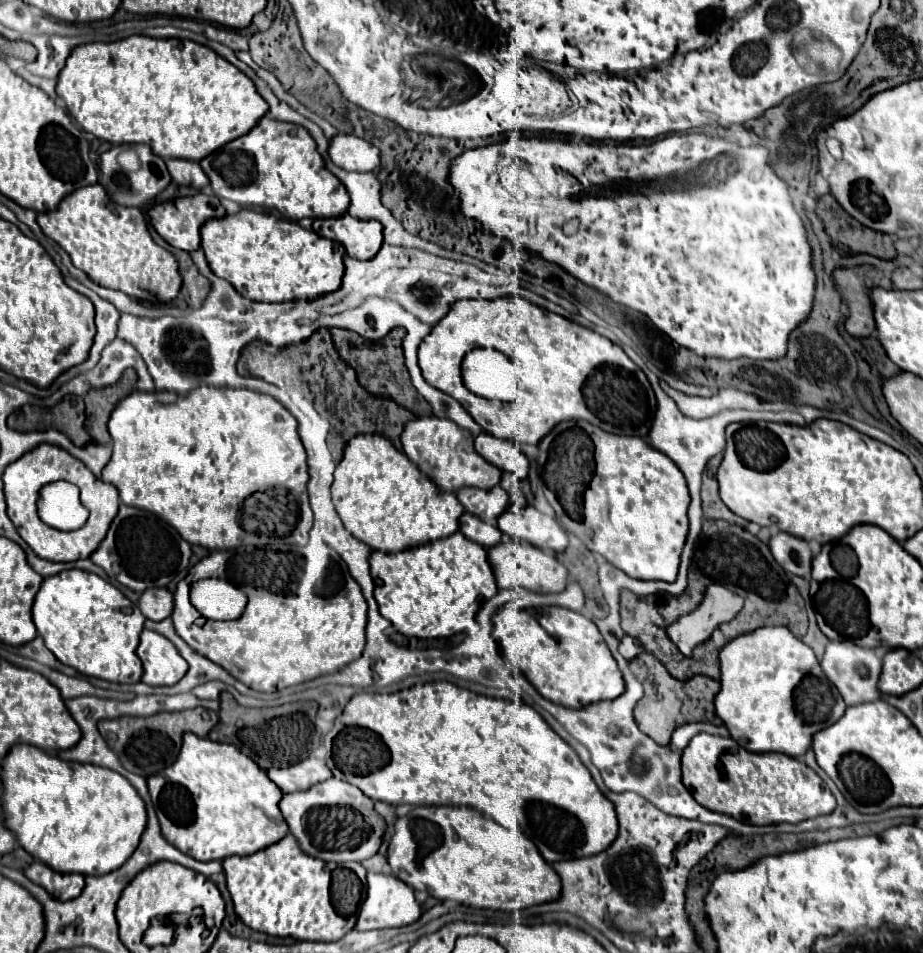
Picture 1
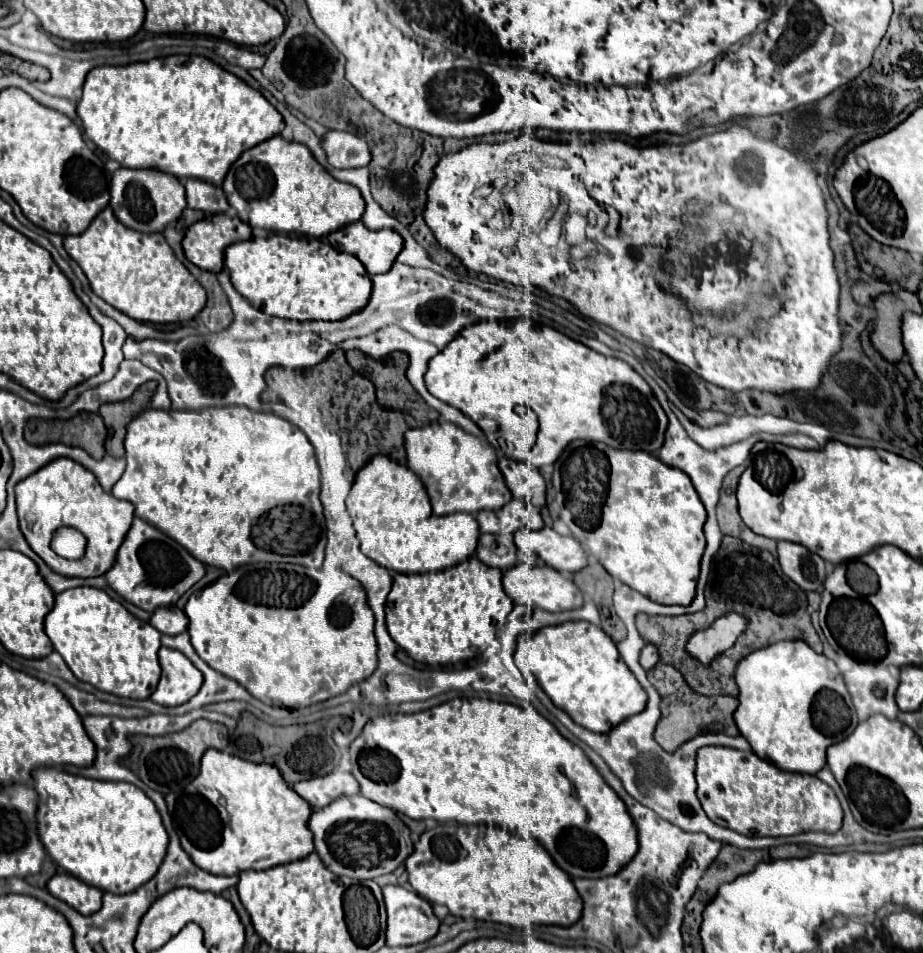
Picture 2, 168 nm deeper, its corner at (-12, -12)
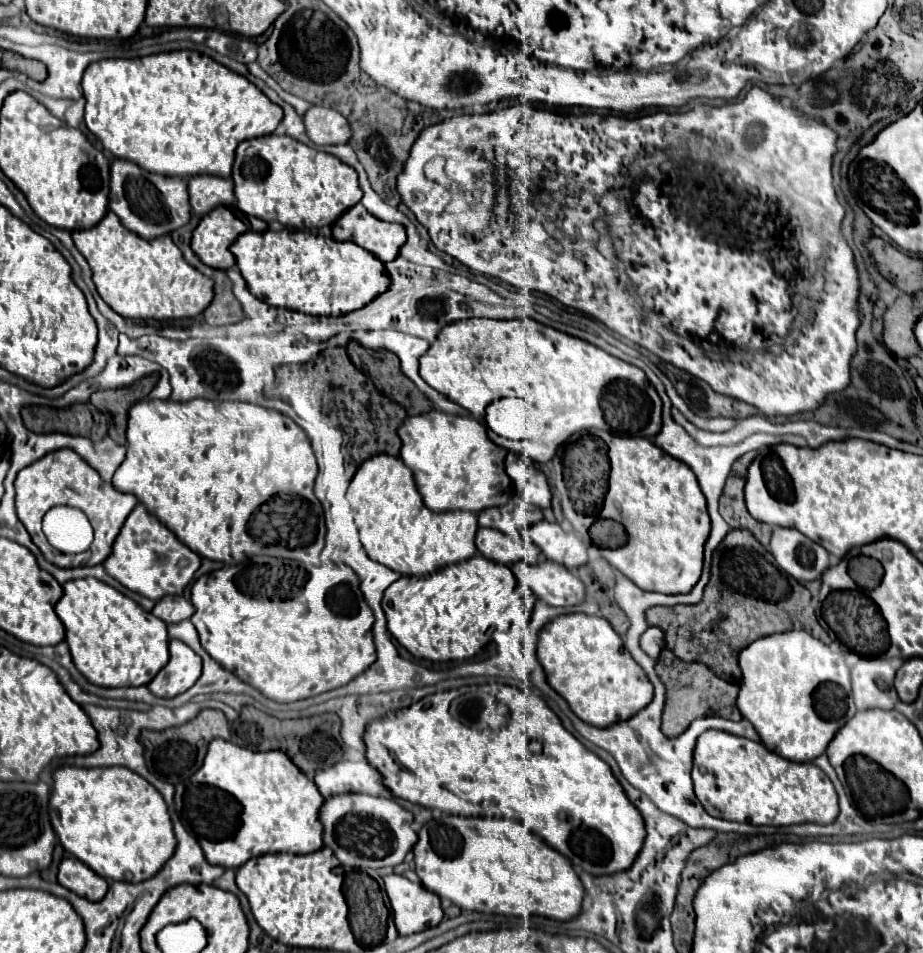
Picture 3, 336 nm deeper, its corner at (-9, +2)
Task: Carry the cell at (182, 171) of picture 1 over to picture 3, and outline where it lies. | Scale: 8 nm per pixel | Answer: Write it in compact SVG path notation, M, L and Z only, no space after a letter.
M194 176L188 182L190 204L196 216L204 216L216 206L234 204L232 180L218 176Z

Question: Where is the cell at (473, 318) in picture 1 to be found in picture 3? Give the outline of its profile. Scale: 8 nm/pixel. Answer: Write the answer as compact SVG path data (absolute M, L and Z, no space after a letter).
M470 318L470 320L458 320L444 326L438 338L430 344L428 352L420 358L420 376L434 390L440 390L440 394L444 394L448 400L466 408L480 424L484 424L484 410L492 400L502 396L520 396L525 400L524 410L529 417L528 423L531 423L529 430L537 431L536 438L516 440L516 442L514 440L508 442L496 434L490 434L490 438L498 446L506 444L510 450L526 454L538 464L550 462L558 446L562 446L572 434L580 430L606 428L616 436L654 438L662 426L662 418L660 418L662 402L640 368L606 354L594 344L588 344L580 338L558 332L530 318L522 318L522 320Z

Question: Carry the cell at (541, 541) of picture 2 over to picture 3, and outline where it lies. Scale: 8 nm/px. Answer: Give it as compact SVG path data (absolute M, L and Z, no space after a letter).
M546 520L524 530L548 560L566 566L568 570L580 568L586 562L586 544L574 534L564 532L558 524Z

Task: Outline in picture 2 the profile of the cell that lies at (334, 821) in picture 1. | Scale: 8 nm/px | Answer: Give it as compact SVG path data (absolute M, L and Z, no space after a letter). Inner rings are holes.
M361 794L341 796L325 808L313 810L309 818L309 830L313 832L313 846L323 864L337 876L349 876L357 880L377 878L393 872L411 852L409 828L399 816ZM343 840L345 840L345 864L343 864Z

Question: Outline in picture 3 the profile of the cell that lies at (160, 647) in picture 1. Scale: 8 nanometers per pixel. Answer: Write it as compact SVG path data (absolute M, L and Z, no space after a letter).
M170 640L170 662L148 684L160 698L174 698L196 684L202 674L202 658L180 640Z

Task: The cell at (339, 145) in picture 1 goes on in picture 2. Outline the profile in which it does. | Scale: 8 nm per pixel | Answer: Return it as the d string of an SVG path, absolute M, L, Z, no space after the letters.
M327 132L323 148L329 164L335 168L365 168L371 162L371 150L367 142L349 132Z

